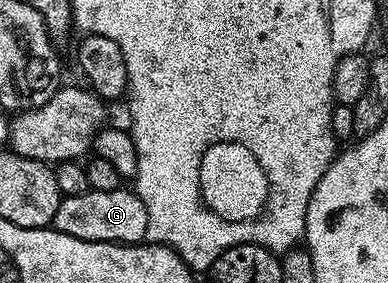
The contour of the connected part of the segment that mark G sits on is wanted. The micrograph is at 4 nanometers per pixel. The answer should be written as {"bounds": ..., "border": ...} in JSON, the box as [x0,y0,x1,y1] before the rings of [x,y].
{"bounds":[52,186,147,245],"border":[[[124,186],[116,187],[113,191],[84,191],[78,195],[66,195],[61,200],[59,209],[52,221],[52,228],[59,233],[67,233],[67,237],[79,237],[83,241],[96,243],[119,243],[122,245],[141,245],[146,242],[147,209],[137,196],[136,190],[125,191]]]}

